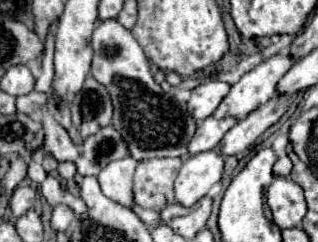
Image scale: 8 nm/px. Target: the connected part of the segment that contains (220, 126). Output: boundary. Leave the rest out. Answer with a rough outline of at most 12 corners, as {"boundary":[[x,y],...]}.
{"boundary":[[235,117],[199,123],[191,153],[209,151],[237,123]]}

